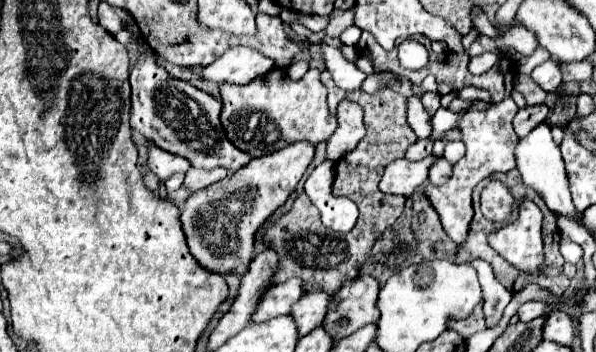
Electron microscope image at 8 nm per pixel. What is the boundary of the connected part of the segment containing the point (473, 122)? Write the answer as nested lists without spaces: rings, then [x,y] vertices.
[[[511,97],[503,99],[501,103],[483,103],[475,101],[473,109],[463,115],[461,121],[457,121],[457,129],[461,131],[461,141],[465,143],[465,155],[453,165],[453,175],[447,179],[447,183],[435,187],[435,185],[425,185],[423,193],[429,199],[431,207],[437,211],[441,225],[445,233],[455,241],[463,241],[467,235],[469,223],[473,219],[473,205],[471,205],[471,193],[473,187],[483,181],[485,177],[493,173],[507,173],[515,167],[515,145],[517,137],[513,131],[513,117],[517,113],[517,105]]]

